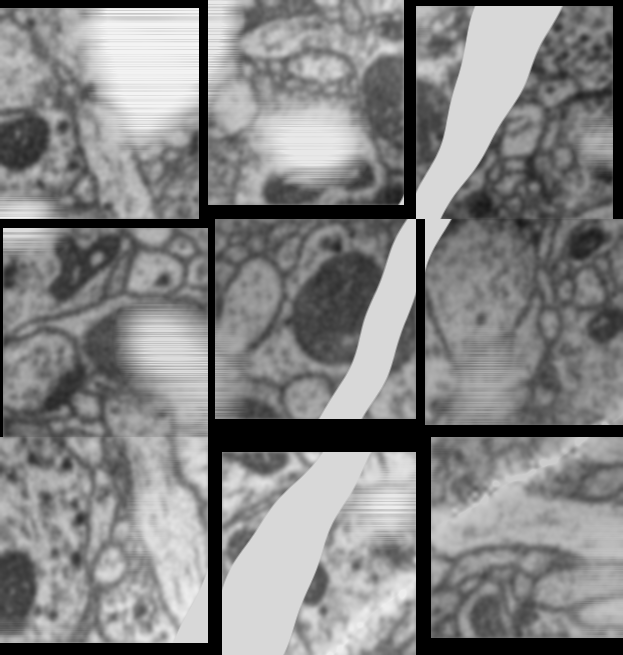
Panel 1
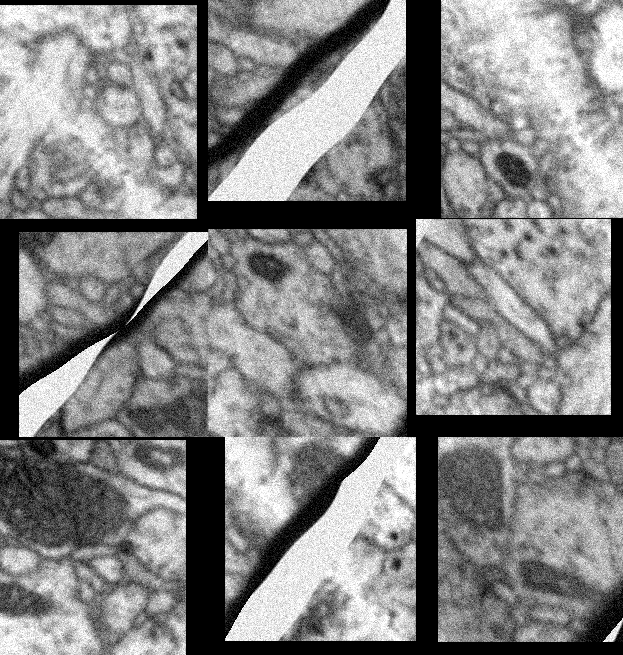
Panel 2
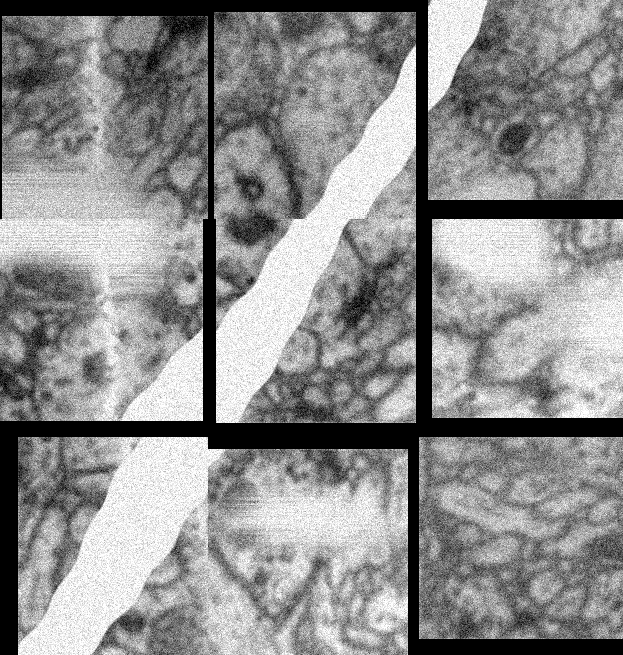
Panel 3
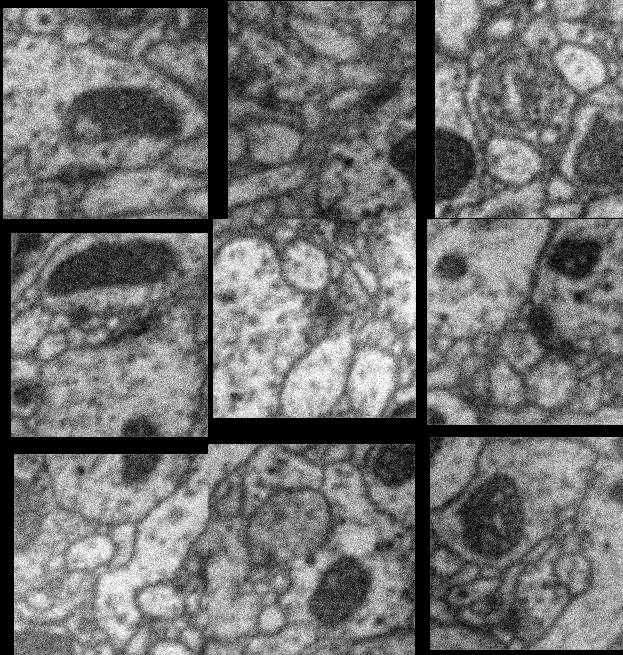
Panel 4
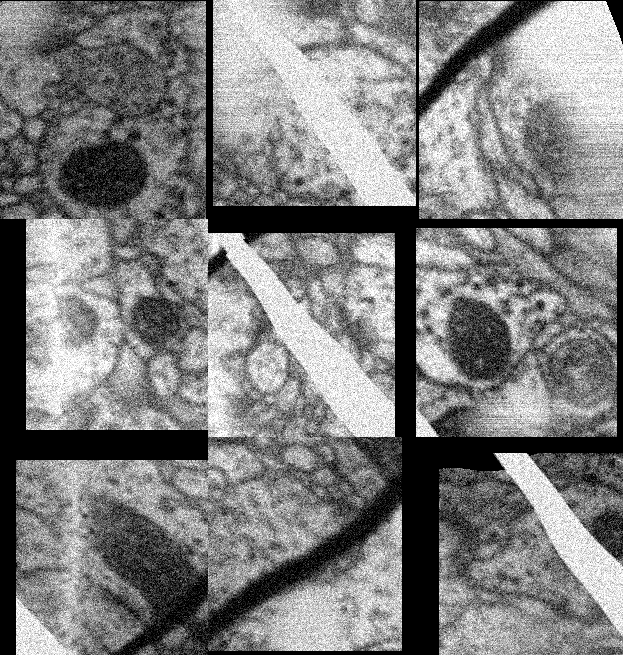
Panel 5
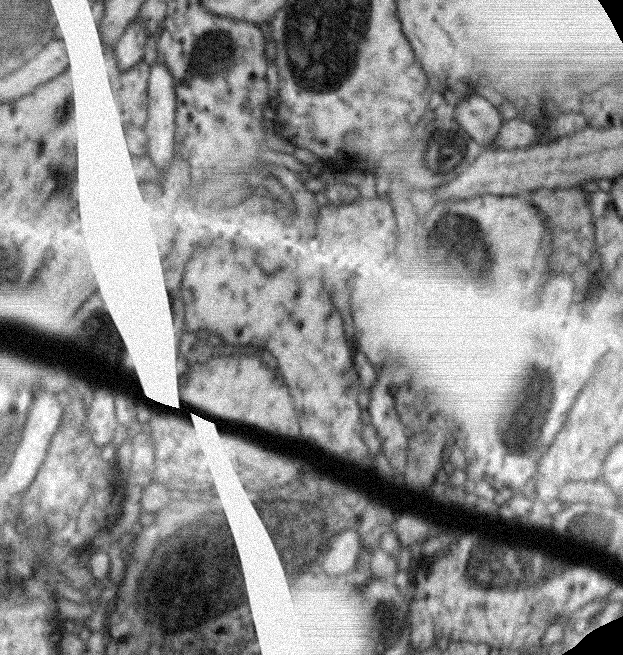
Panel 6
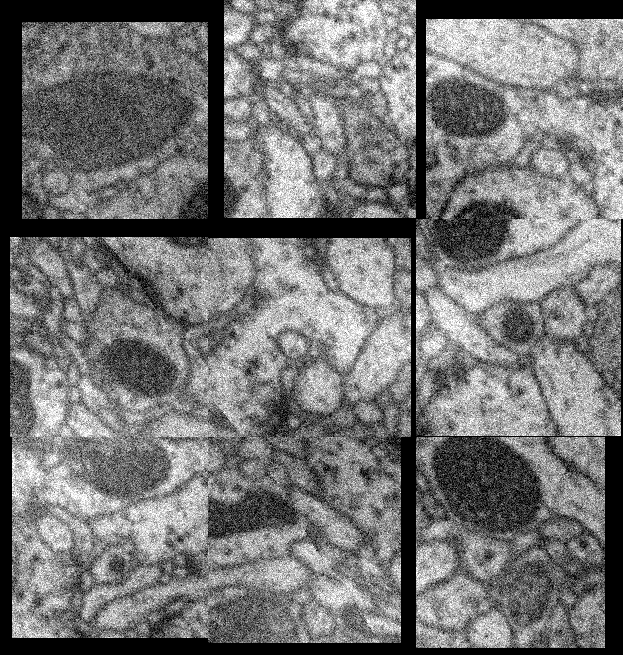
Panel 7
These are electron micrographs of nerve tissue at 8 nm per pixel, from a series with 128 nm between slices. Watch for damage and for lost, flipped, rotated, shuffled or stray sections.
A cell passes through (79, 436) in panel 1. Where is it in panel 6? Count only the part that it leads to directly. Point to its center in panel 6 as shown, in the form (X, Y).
(479, 119)

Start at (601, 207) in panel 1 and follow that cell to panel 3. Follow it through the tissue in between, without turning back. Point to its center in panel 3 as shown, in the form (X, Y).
(580, 64)

